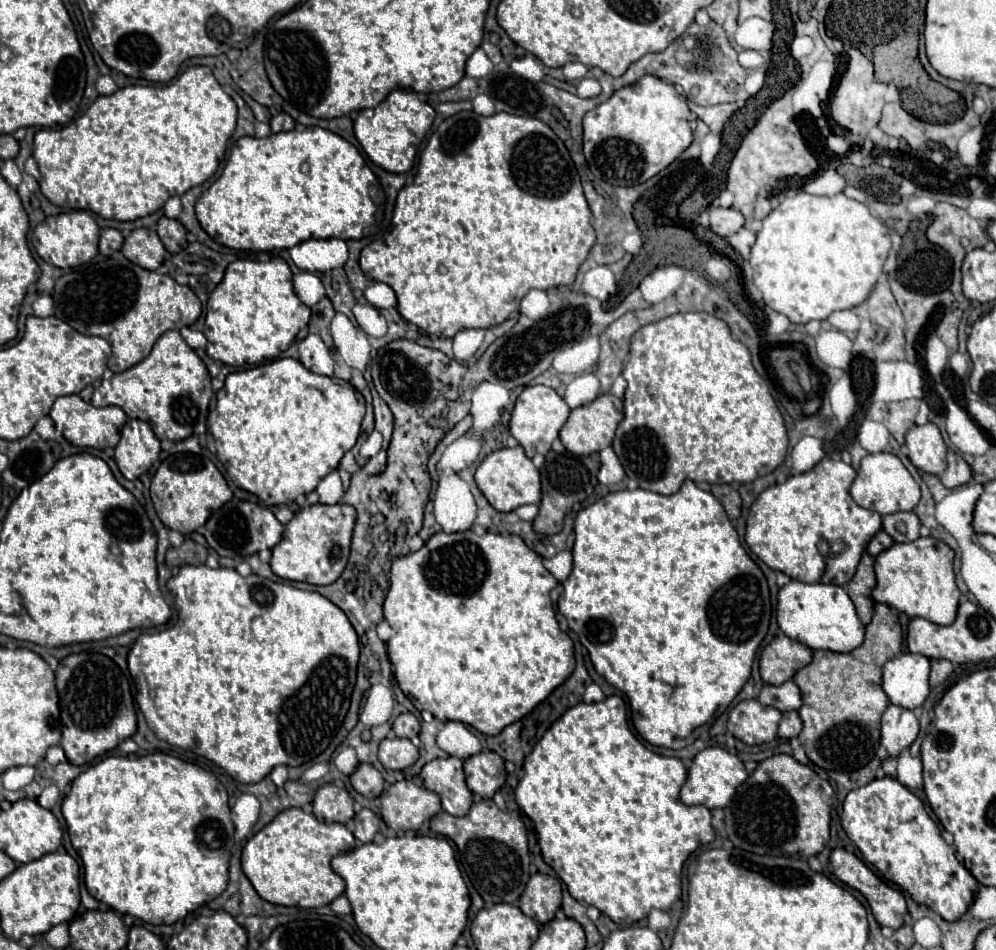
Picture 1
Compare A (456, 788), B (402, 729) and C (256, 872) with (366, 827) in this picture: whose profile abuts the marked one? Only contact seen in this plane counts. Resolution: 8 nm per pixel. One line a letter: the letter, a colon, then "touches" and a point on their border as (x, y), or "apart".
A: apart
B: apart
C: touches (354, 836)

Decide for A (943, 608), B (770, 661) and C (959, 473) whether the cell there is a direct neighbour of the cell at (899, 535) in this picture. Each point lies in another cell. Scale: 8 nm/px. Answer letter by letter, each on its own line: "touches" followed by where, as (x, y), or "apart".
A: touches (908, 541)
B: apart
C: apart

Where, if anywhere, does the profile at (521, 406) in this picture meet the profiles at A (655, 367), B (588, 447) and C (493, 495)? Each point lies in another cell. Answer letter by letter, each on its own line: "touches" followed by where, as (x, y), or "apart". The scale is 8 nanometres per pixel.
A: apart
B: touches (565, 423)
C: touches (524, 451)

